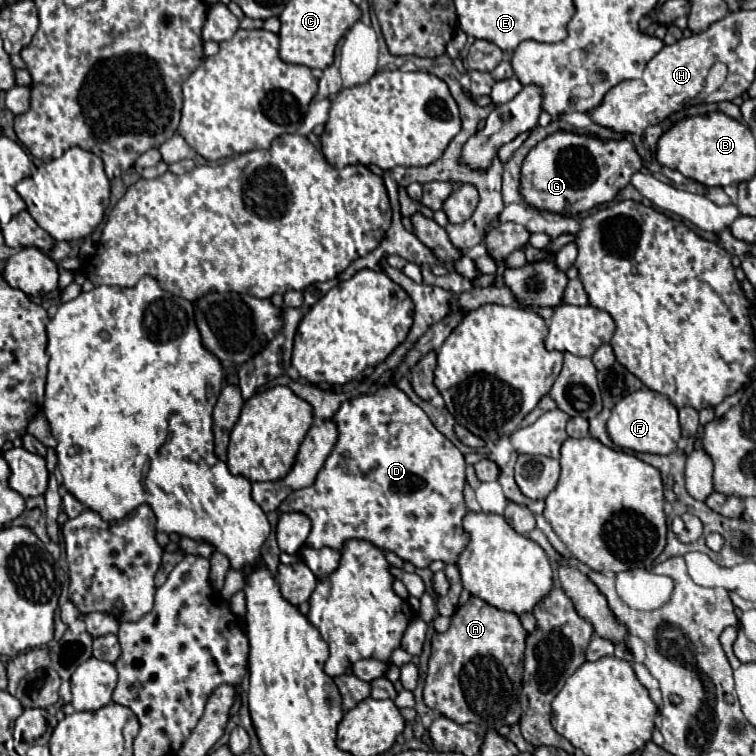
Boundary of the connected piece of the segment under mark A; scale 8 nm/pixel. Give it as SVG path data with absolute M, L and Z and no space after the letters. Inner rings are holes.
M470 597L468 603L454 611L448 631L432 635L432 653L424 683L426 705L456 723L476 723L482 729L500 729L502 725L518 723L522 715L520 693L524 673L524 643L526 631L514 613L500 613L500 609L484 605L484 601L478 597Z

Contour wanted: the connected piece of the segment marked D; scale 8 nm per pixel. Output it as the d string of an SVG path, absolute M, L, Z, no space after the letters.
M392 371L378 381L378 391L374 395L360 395L346 401L338 409L338 413L332 417L332 423L338 429L338 441L320 469L314 485L288 495L282 501L280 511L298 511L310 517L312 531L306 543L316 549L338 549L348 539L366 539L380 549L396 553L402 561L408 561L414 567L428 567L434 559L456 563L458 555L470 541L462 527L462 519L468 513L462 495L466 483L464 455L398 387L386 385L390 379Z

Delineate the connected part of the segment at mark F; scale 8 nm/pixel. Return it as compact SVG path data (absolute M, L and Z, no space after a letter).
M640 389L636 393L630 393L628 397L620 399L612 415L608 419L608 435L614 441L616 447L632 449L638 453L654 453L654 455L668 455L678 449L678 441L682 437L682 429L678 423L678 411L670 403L668 397L652 391L652 389Z

